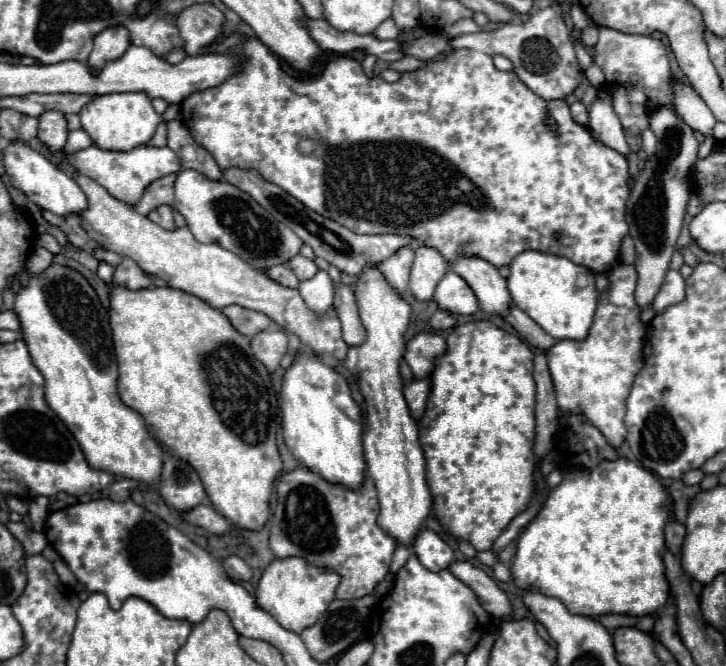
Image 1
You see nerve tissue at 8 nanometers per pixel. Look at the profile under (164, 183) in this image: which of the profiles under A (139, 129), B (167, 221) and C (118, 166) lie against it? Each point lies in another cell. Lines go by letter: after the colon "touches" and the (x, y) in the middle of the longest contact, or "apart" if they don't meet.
A: apart
B: touches (159, 206)
C: touches (150, 184)

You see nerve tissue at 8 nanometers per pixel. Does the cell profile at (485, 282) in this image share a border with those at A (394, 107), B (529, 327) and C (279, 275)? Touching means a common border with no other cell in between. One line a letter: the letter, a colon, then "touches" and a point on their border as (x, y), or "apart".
A: touches (477, 257)
B: touches (509, 312)
C: apart

